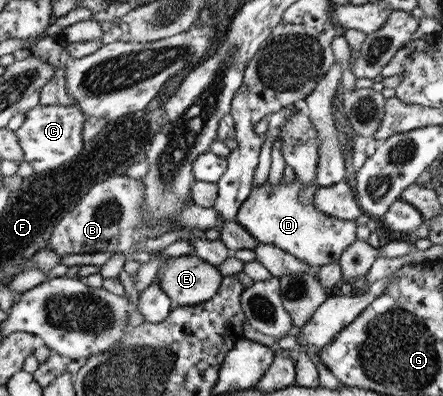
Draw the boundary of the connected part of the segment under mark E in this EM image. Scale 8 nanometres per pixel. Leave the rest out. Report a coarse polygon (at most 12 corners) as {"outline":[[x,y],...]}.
{"outline":[[195,255],[160,264],[154,280],[175,306],[207,301],[222,277]]}

